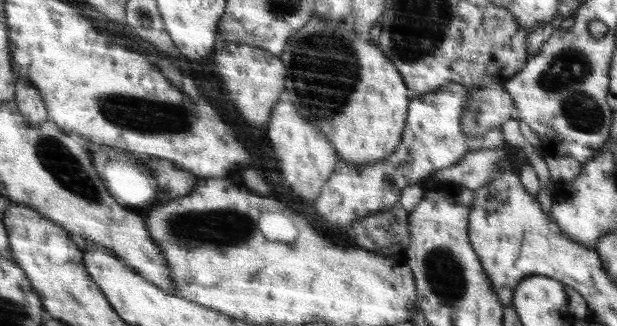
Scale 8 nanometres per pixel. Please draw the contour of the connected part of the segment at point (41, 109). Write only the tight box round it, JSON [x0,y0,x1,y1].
[16,77,49,124]

